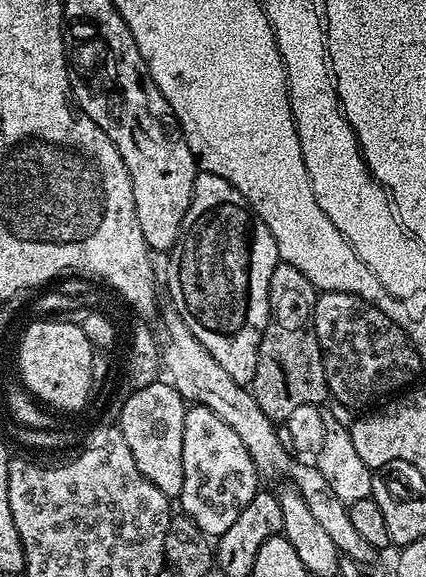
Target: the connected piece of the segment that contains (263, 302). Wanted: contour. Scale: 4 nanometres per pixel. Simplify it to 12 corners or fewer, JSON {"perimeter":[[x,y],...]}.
{"perimeter":[[200,171],[167,259],[186,329],[251,384],[270,229]]}

